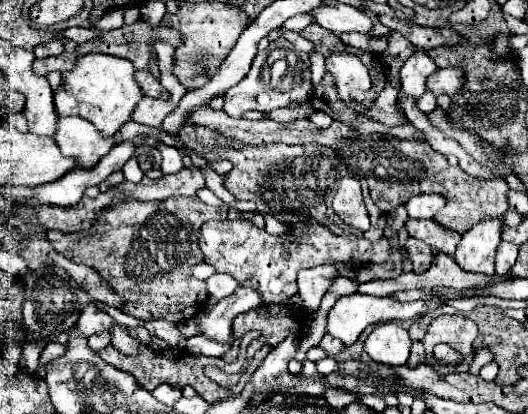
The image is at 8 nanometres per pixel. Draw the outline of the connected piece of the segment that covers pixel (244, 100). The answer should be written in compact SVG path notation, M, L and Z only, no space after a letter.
M278 39L272 41L264 51L252 61L250 73L224 95L224 111L230 117L242 117L246 111L256 109L270 113L278 107L288 107L292 103L306 103L312 97L312 83L310 83L310 59L308 53L298 51L290 41Z

